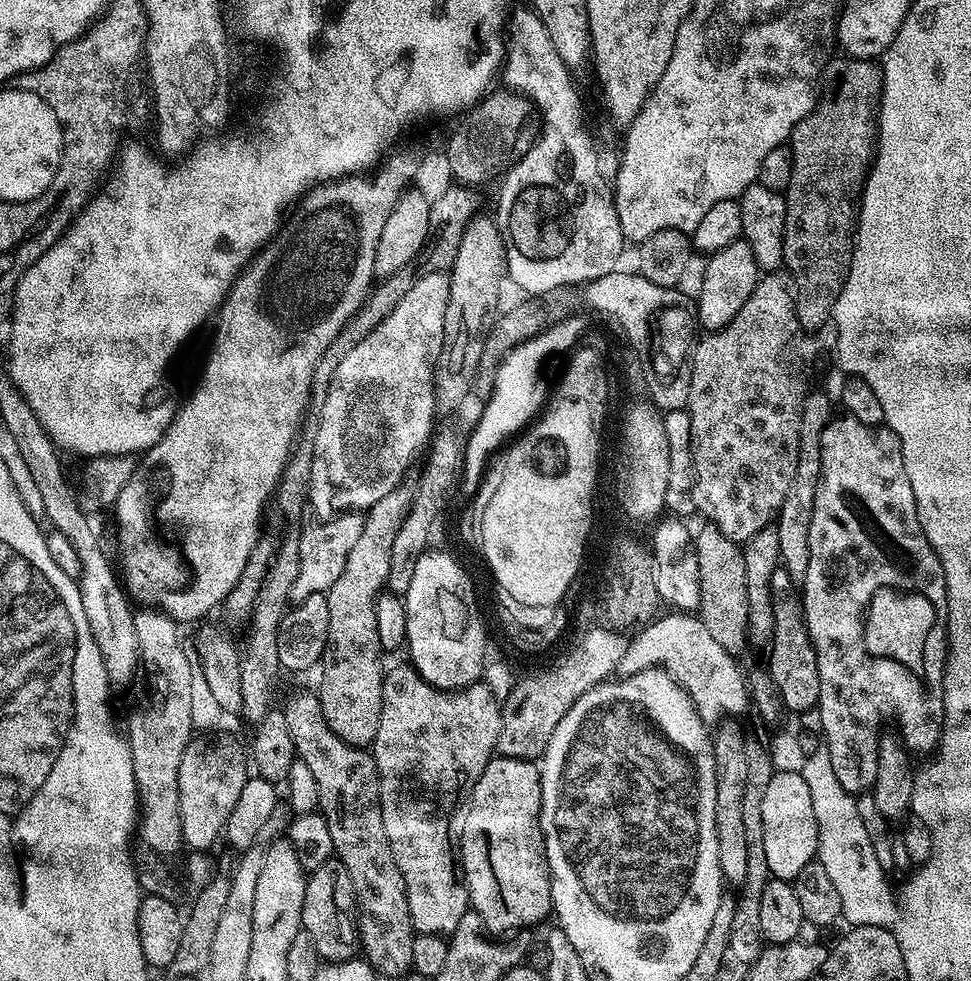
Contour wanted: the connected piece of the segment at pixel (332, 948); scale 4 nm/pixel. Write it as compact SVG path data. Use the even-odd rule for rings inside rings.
M327 860L307 877L301 922L302 930L310 934L314 950L318 950L321 961L350 960L357 955L360 948L360 929L354 915L352 884L348 880L346 866L342 866L340 860Z

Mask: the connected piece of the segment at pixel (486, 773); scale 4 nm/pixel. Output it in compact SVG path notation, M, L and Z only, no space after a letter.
M497 755L482 770L482 774L471 785L472 801L468 804L468 813L464 816L464 829L460 832L460 844L458 840L458 864L462 869L462 883L468 889L468 902L471 911L477 912L484 920L484 927L489 933L508 932L511 928L528 928L531 924L536 924L539 920L549 919L552 912L552 895L550 886L552 885L552 875L548 872L548 863L544 853L544 835L540 829L540 807L542 806L542 790L540 789L540 770L531 760L519 760L518 758L506 758Z

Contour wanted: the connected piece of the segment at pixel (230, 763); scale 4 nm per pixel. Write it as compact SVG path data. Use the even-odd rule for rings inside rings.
M194 738L188 744L179 767L178 798L184 844L191 851L209 851L218 836L223 835L249 775L250 766L245 749L243 752L234 739L222 738L208 744L200 738Z

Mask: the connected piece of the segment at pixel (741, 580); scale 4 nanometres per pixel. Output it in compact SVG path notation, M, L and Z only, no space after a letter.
M719 527L704 528L694 536L698 554L698 578L700 579L700 607L698 619L710 630L714 642L730 655L739 657L740 651L749 647L748 595L746 594L746 562L743 547L737 541L726 538Z

